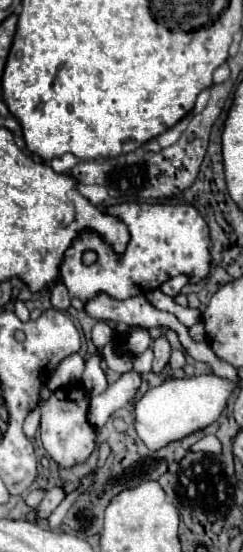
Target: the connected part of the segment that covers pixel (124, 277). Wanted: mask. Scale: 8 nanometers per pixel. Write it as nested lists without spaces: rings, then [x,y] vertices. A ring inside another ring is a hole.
[[[121,203],[109,207],[107,213],[119,217],[127,225],[131,243],[125,255],[115,255],[111,247],[95,233],[83,233],[77,237],[71,249],[65,253],[65,261],[61,265],[61,277],[71,297],[95,299],[97,295],[105,293],[115,299],[129,299],[159,289],[167,279],[179,273],[189,275],[191,283],[201,281],[209,273],[209,227],[193,205]],[[85,251],[93,251],[97,261],[85,265]]]

